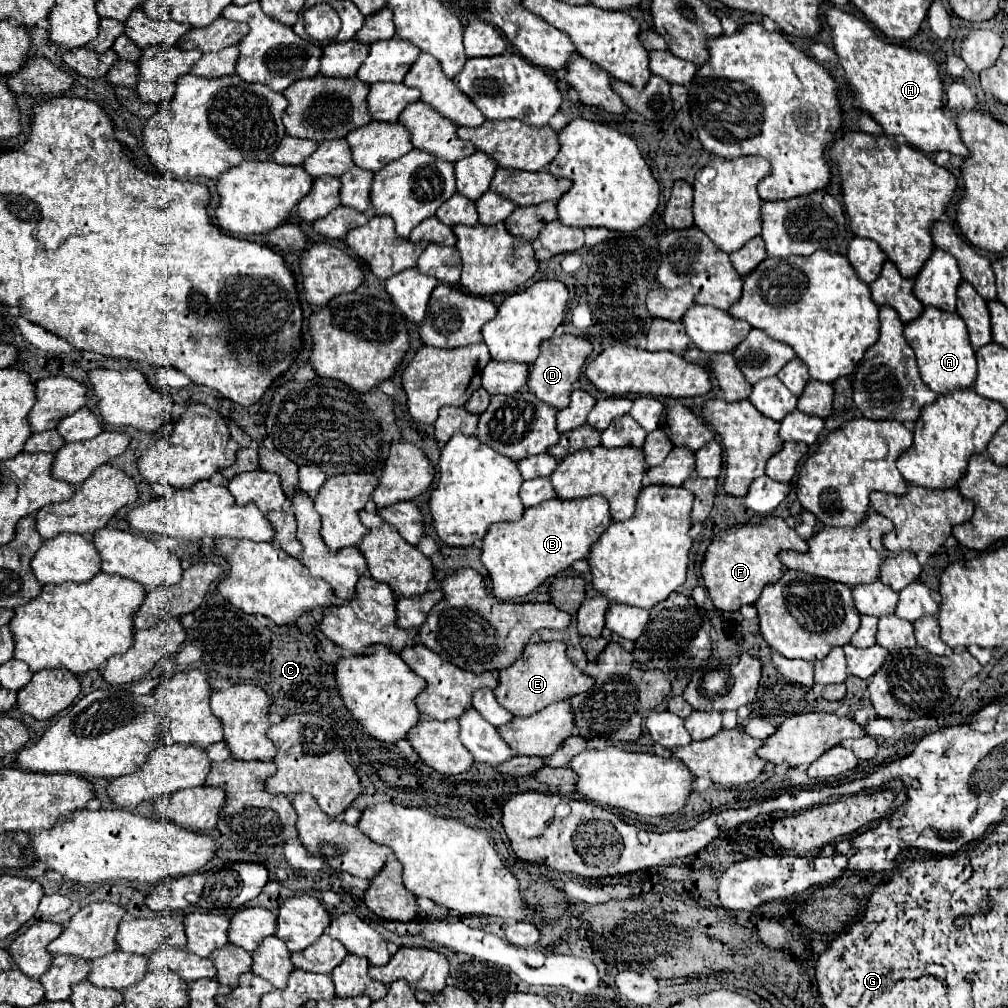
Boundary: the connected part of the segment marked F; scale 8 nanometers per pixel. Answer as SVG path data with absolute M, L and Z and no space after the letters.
M775 519L769 527L745 525L721 531L707 547L701 563L701 577L713 605L721 611L737 611L741 605L753 605L761 589L783 575L783 565L777 559L781 549L807 551L807 543L783 519Z

